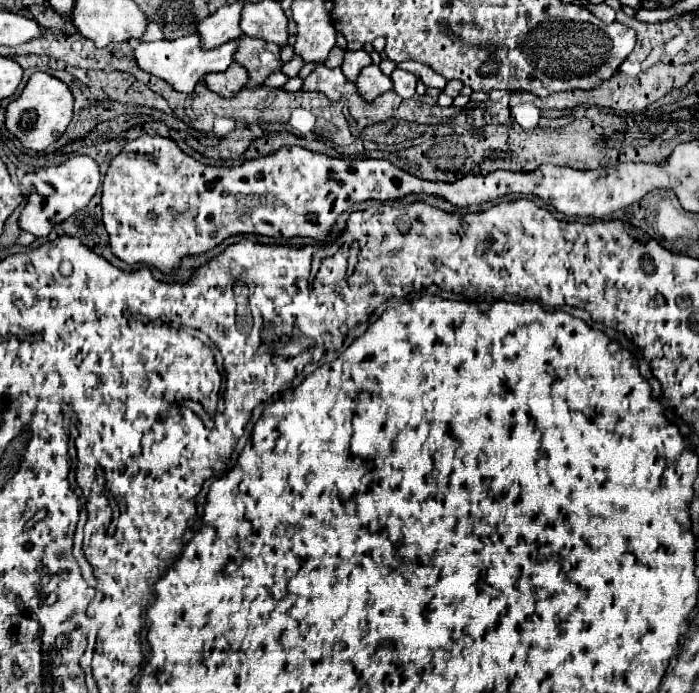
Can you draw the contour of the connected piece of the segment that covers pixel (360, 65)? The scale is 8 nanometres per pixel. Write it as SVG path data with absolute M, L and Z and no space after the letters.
M347 50L345 52L345 60L341 64L341 70L347 76L347 80L355 82L359 72L369 64L371 64L371 56L365 50Z

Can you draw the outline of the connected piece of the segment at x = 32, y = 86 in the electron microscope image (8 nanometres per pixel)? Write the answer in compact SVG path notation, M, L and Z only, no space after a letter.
M35 72L29 78L27 86L23 88L21 96L15 98L7 106L5 126L9 128L9 132L13 132L21 140L21 144L25 148L45 150L69 126L71 116L73 116L73 104L75 104L75 98L73 98L73 94L65 82L61 82L59 78L55 78L47 72Z

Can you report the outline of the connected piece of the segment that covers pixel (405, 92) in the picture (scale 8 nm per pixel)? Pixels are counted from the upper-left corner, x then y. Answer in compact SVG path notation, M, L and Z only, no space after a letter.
M397 68L393 74L391 74L391 80L393 80L393 90L401 96L401 98L413 98L415 96L415 84L417 84L417 78L415 74L403 70L403 68Z

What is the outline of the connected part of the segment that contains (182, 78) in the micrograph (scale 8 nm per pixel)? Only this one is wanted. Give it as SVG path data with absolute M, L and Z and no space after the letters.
M191 34L191 36L183 36L177 40L159 40L159 42L141 42L135 46L135 60L139 64L141 70L163 78L165 82L169 82L177 92L193 92L195 84L211 72L223 72L227 70L233 62L235 62L235 52L239 48L239 38L225 42L217 48L203 48L201 44L201 36L199 34Z

